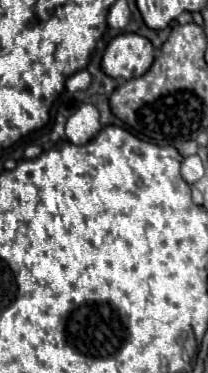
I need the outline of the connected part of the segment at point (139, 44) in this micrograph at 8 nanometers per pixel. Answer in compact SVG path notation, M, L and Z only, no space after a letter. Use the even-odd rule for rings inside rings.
M119 34L103 54L101 68L111 78L143 76L155 58L153 44L139 34Z

